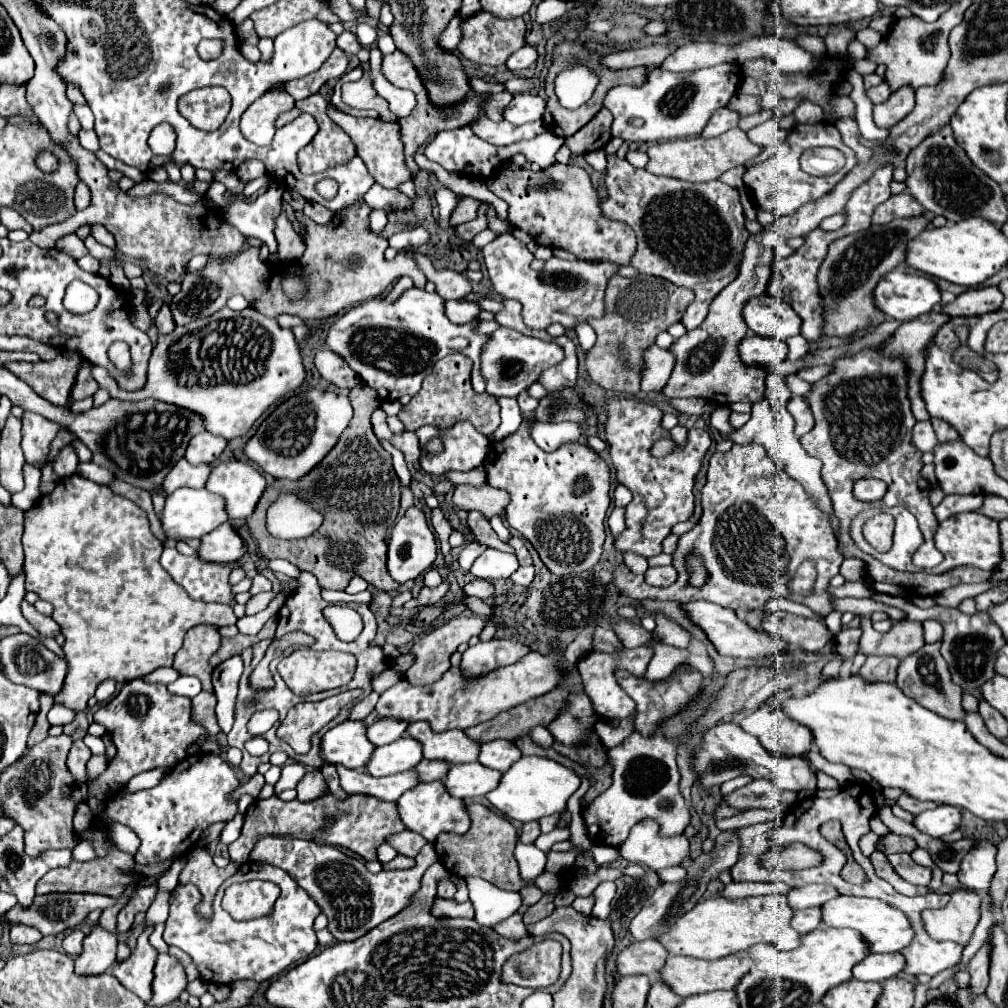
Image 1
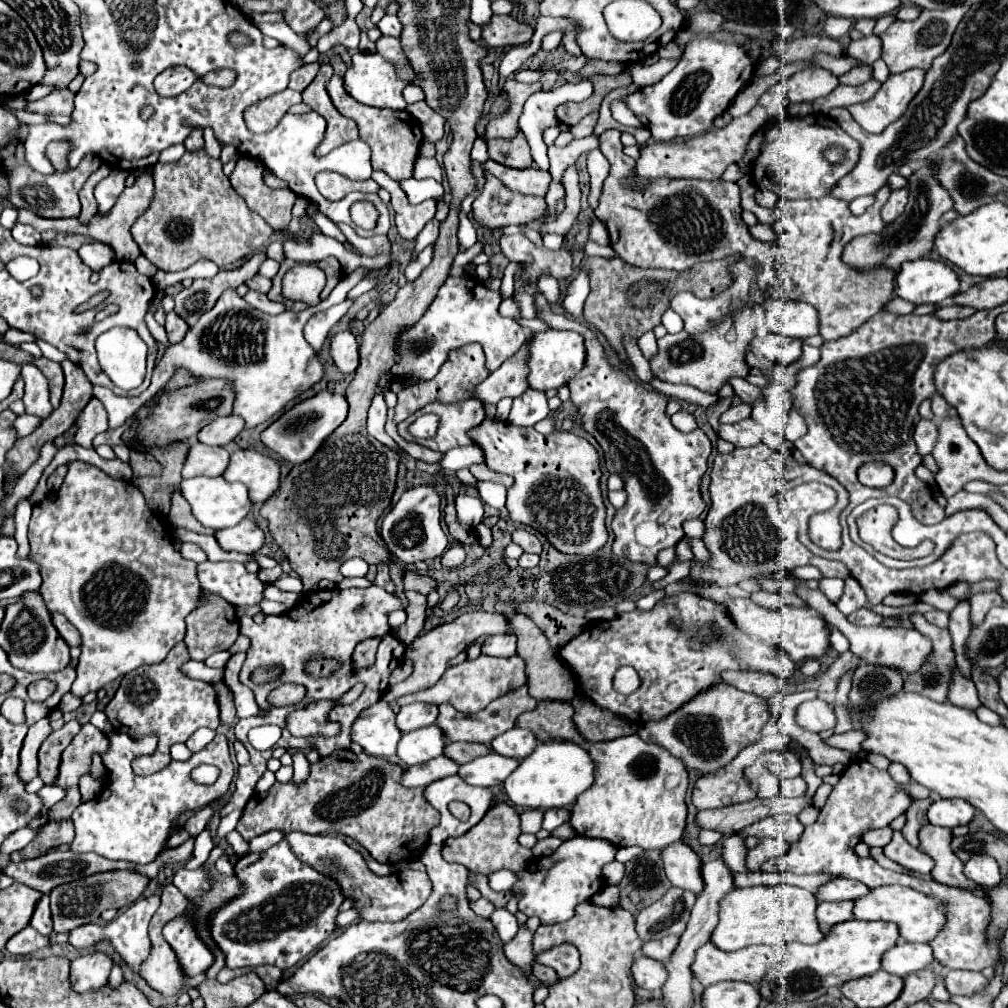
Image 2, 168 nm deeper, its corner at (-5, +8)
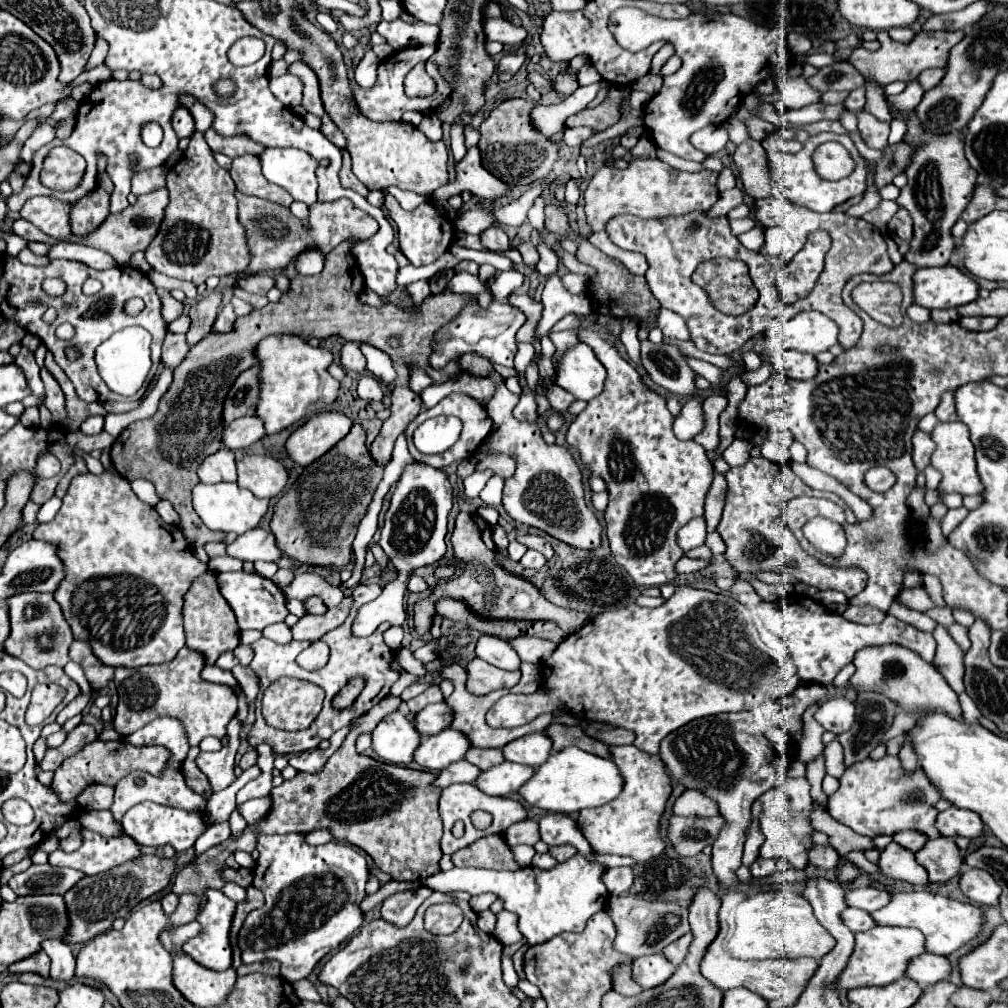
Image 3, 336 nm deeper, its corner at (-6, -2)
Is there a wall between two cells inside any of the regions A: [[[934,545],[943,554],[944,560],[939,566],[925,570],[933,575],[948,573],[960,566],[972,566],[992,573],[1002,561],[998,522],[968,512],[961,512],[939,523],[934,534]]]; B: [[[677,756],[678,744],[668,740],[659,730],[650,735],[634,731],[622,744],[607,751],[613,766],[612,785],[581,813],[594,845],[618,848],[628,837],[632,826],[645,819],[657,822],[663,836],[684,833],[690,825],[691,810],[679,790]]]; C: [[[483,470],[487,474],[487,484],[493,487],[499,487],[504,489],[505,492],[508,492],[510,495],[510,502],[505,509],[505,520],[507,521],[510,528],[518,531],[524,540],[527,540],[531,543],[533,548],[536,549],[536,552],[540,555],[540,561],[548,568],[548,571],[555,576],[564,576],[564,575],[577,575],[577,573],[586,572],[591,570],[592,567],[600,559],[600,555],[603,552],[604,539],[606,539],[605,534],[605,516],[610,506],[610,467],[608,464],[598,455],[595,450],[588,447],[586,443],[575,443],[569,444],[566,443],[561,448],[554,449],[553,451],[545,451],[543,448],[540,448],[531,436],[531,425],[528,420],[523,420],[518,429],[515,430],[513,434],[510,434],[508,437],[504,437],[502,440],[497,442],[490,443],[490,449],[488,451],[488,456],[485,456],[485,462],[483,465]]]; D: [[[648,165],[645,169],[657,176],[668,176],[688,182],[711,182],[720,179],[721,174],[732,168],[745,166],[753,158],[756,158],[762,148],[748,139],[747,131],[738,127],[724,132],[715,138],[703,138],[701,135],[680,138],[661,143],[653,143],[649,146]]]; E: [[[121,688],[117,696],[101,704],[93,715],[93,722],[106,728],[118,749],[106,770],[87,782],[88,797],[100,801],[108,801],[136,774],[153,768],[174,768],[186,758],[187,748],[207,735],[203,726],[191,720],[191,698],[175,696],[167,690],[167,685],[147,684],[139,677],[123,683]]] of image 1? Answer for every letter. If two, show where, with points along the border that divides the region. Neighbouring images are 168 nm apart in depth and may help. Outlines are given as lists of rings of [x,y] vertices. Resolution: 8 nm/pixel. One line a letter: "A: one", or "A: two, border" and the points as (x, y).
A: one
B: one
C: one
D: one
E: one

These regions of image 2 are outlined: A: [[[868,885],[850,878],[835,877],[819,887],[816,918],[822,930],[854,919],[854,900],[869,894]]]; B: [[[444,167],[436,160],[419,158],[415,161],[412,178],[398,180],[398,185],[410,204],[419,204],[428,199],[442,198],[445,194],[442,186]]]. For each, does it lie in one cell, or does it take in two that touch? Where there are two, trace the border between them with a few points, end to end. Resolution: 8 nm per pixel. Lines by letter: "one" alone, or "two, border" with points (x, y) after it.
A: two, border (819, 901), (836, 900), (853, 901)
B: two, border (412, 177), (433, 178), (440, 183)

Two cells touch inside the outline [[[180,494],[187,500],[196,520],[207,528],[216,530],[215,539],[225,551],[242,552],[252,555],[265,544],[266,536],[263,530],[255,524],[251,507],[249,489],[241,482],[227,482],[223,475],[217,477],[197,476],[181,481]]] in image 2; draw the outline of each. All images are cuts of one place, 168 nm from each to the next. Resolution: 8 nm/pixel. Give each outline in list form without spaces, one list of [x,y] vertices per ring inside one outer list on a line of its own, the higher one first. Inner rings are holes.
[[[223,475],[217,477],[197,476],[181,481],[180,494],[187,500],[190,509],[196,520],[207,528],[213,528],[216,531],[239,524],[241,520],[252,513],[249,513],[251,507],[254,508],[250,500],[249,489],[241,482],[227,482]]]
[[[251,516],[235,526],[216,531],[215,539],[223,550],[242,552],[245,555],[257,553],[266,542],[263,530]]]

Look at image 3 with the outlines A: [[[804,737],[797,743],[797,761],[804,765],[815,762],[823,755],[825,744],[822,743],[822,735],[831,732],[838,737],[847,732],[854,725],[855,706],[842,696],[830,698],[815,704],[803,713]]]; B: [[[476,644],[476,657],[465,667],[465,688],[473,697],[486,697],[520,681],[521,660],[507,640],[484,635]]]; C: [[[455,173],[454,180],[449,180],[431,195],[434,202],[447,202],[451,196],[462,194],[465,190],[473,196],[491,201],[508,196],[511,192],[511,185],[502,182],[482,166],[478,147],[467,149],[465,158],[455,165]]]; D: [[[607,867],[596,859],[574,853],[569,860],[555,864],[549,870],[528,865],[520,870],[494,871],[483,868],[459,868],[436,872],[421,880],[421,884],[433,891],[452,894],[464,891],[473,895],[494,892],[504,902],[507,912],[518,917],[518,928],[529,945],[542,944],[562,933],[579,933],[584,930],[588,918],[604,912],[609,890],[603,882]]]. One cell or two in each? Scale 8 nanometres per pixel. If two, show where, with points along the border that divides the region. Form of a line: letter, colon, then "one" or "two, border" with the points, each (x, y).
A: two, border (818, 704), (813, 718), (825, 731)
B: two, border (476, 657), (480, 657), (501, 669), (518, 670)
C: one
D: one

